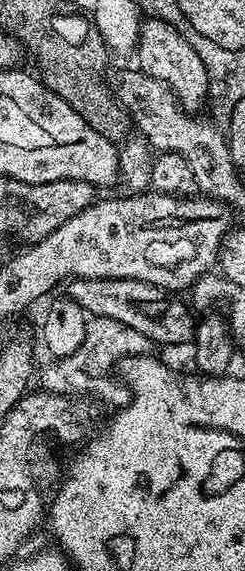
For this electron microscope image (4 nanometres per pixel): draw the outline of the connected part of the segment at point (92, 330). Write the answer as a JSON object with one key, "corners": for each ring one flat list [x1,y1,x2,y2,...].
{"corners":[[108,316,91,317,86,323,83,343,71,355,57,359,51,370,43,372,42,382,46,385,43,387,52,394,91,394,106,406,121,408,130,400,130,388,116,373,116,367,123,358,145,354,151,346,149,338,140,336,140,332,136,332,136,328,128,328,128,324,120,324,120,320,110,320]]}

